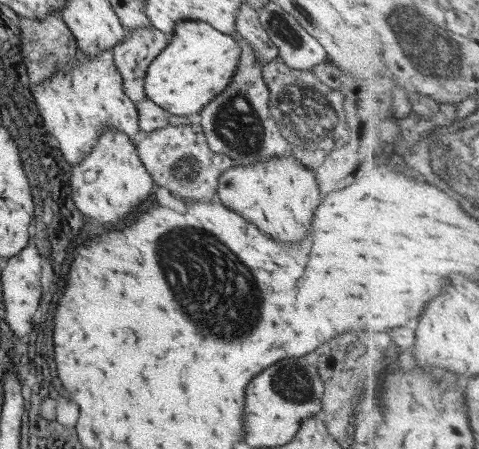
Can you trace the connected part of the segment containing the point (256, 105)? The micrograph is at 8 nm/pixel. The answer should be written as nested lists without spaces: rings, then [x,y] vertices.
[[[237,31],[230,33],[241,47],[239,69],[225,88],[201,111],[201,125],[210,151],[228,155],[237,165],[269,161],[273,156],[293,156],[291,143],[280,132],[278,121],[271,115],[270,93],[262,76],[262,66],[253,46]]]

